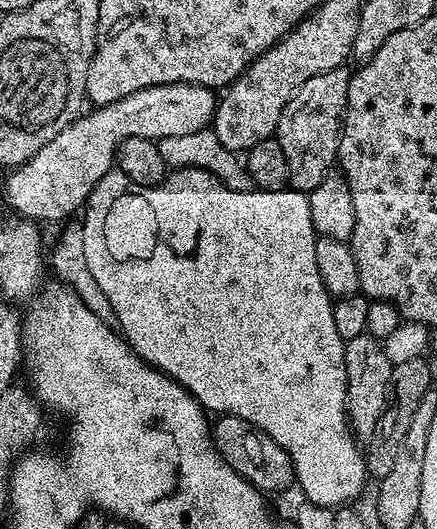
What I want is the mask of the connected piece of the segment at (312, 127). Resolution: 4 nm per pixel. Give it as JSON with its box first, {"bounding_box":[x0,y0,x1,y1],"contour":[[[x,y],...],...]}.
{"bounding_box":[274,66,352,193],"contour":[[[347,66],[330,69],[330,73],[322,73],[306,81],[306,85],[302,85],[296,92],[296,96],[284,106],[284,112],[280,114],[280,120],[276,122],[274,138],[282,145],[282,153],[286,153],[286,165],[290,165],[288,181],[293,191],[305,193],[313,191],[330,174],[337,162],[342,120],[348,106],[348,86],[352,84],[352,75],[348,70]]]}

